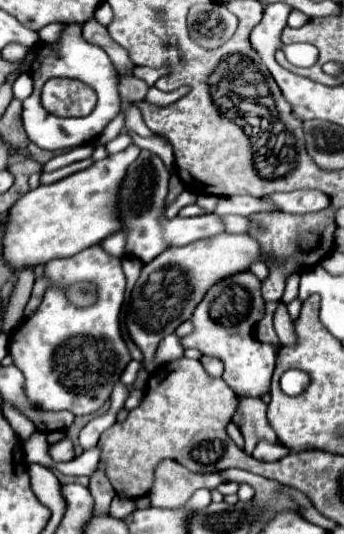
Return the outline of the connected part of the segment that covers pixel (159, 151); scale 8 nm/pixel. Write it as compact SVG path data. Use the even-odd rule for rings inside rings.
M129 131L129 135L133 137L133 143L139 147L139 149L147 149L147 151L153 151L155 155L159 155L161 157L161 161L165 163L165 167L167 167L167 171L175 171L175 167L173 167L173 149L171 149L171 143L167 141L167 139L163 139L163 137L159 137L159 135L155 135L155 137L139 137L137 133L133 133L133 131Z

